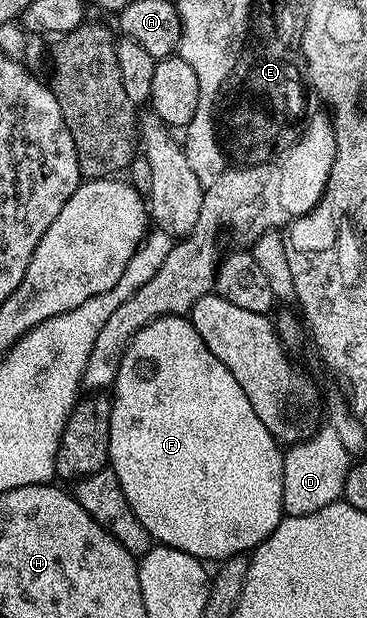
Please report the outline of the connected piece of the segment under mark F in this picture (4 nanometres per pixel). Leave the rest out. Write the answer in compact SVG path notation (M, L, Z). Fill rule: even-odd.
M186 315L160 316L146 325L132 339L120 362L120 370L113 385L111 402L111 425L109 426L109 454L107 459L110 468L117 474L117 482L121 482L121 490L133 506L133 514L141 518L141 526L149 530L152 541L167 544L177 550L185 550L185 554L195 556L204 562L222 562L230 556L241 556L250 553L258 544L265 542L269 534L284 518L282 502L282 468L284 453L281 445L269 430L265 430L265 422L257 418L257 410L249 406L249 398L245 398L245 390L233 374L218 358L201 342L201 334L192 326Z

